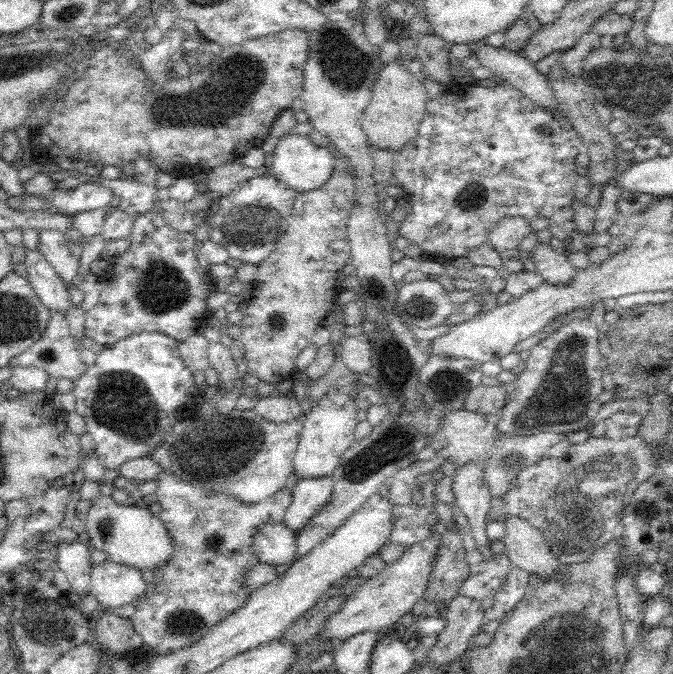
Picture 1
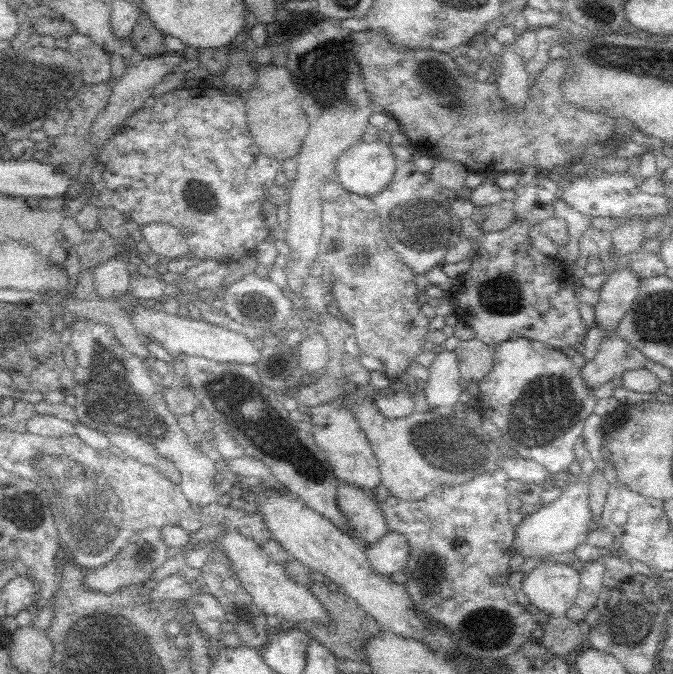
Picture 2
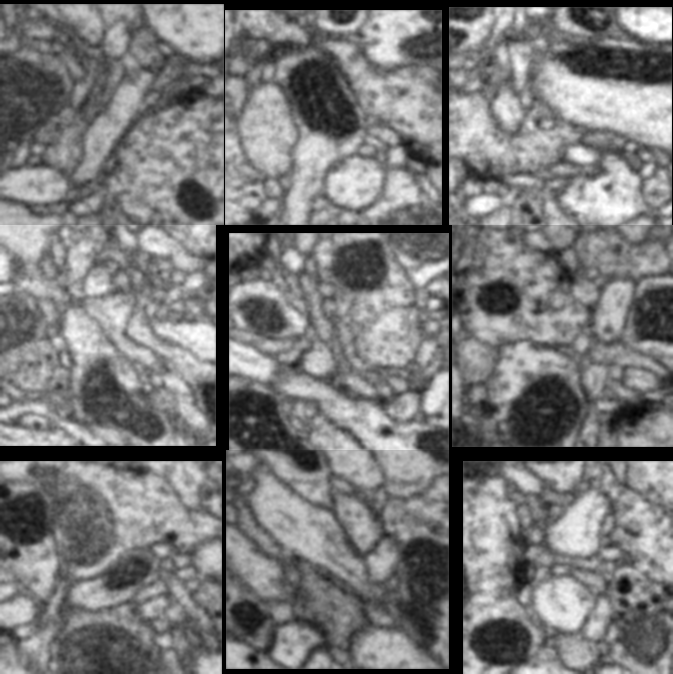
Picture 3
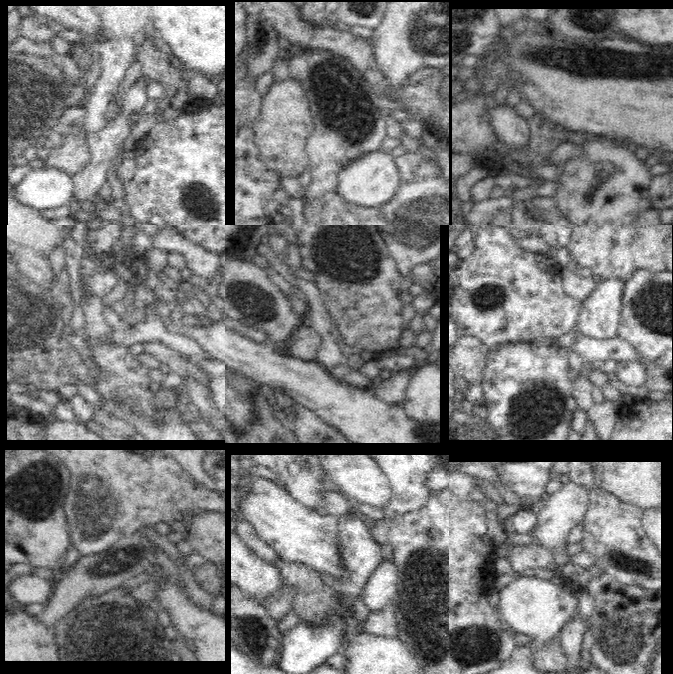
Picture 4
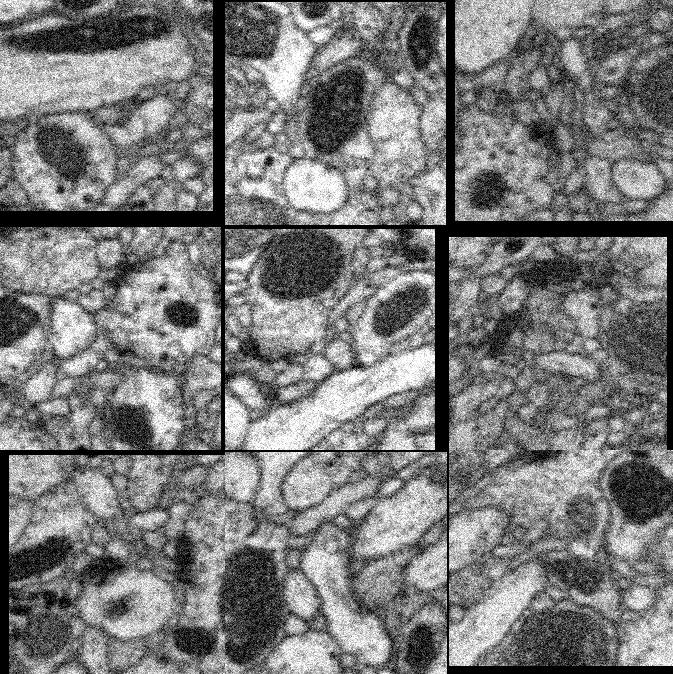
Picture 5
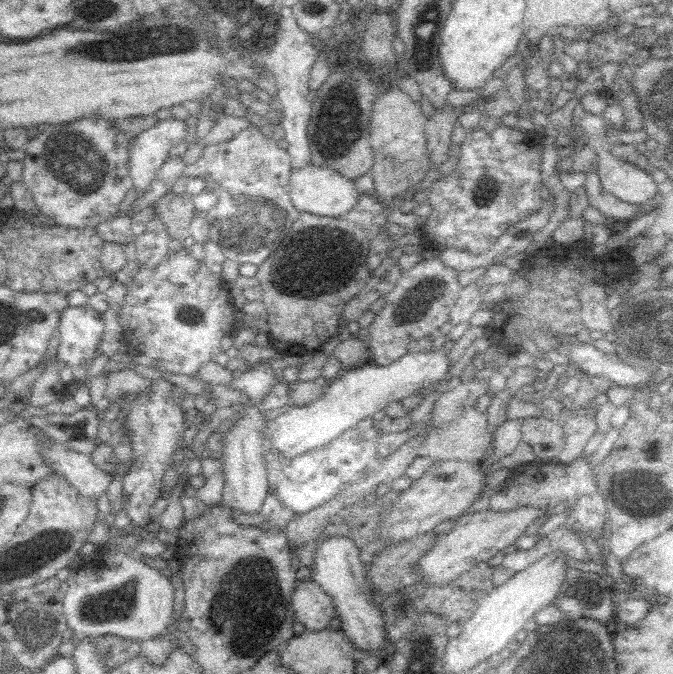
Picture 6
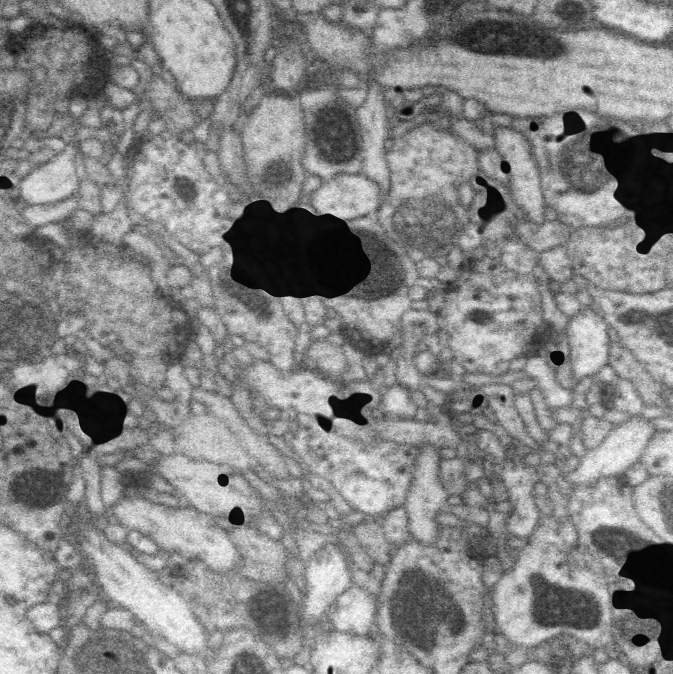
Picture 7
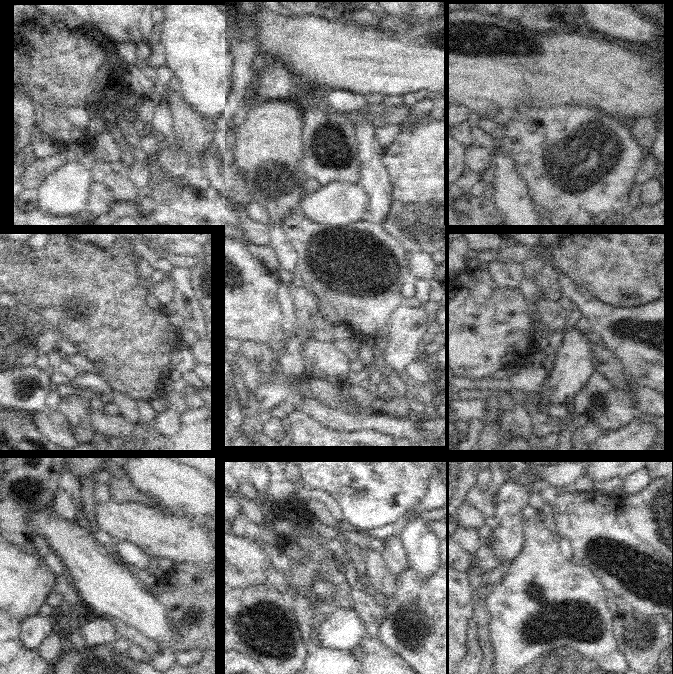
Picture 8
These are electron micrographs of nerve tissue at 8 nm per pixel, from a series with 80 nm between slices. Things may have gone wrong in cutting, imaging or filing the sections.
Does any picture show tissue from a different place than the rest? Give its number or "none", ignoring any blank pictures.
none

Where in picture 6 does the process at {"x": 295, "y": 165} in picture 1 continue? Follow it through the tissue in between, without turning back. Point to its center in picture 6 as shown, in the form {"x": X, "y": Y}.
{"x": 323, "y": 192}

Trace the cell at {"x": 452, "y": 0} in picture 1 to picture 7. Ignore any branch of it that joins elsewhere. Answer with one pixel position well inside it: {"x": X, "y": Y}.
{"x": 193, "y": 45}

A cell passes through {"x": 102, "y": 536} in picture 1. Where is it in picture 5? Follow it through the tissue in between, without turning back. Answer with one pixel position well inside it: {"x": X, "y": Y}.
{"x": 97, "y": 493}

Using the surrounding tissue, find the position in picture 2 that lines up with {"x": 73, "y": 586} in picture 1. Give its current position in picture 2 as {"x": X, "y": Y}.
{"x": 599, "y": 586}

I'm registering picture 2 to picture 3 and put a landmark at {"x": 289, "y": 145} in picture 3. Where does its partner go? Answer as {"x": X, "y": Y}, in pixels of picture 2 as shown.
{"x": 296, "y": 135}

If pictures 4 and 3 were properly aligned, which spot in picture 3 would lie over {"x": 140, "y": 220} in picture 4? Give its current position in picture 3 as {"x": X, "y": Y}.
{"x": 133, "y": 218}

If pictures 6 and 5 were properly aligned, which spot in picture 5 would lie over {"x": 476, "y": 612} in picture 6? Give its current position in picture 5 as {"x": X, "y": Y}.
{"x": 475, "y": 604}

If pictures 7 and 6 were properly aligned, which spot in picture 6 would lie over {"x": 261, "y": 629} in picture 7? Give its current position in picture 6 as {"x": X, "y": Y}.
{"x": 411, "y": 629}

